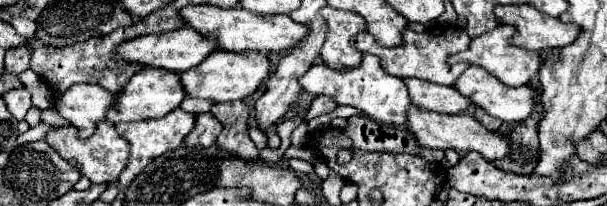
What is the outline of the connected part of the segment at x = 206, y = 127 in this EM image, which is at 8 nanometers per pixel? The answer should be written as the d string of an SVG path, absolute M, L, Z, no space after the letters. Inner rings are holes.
M198 113L192 133L186 135L186 145L188 147L192 147L192 145L210 147L210 145L214 145L220 131L222 131L222 125L212 113Z

